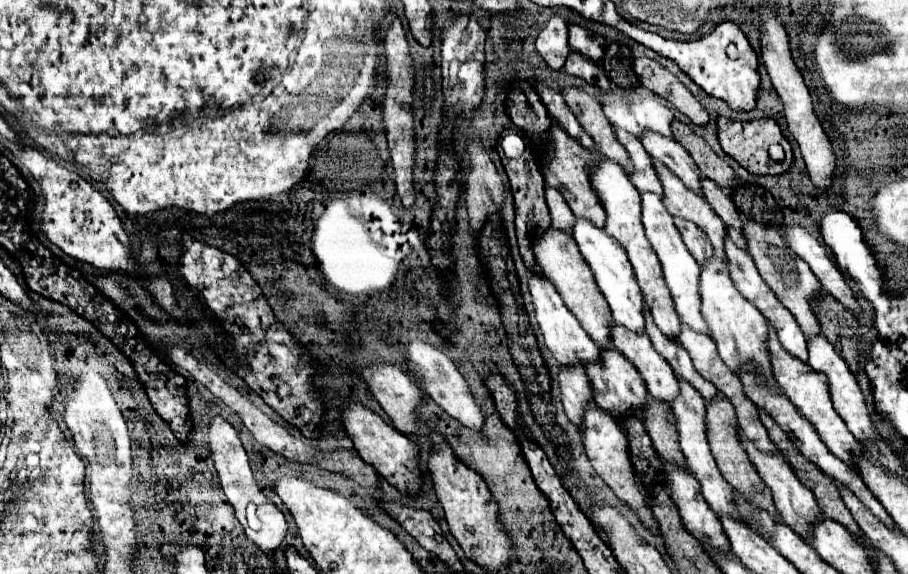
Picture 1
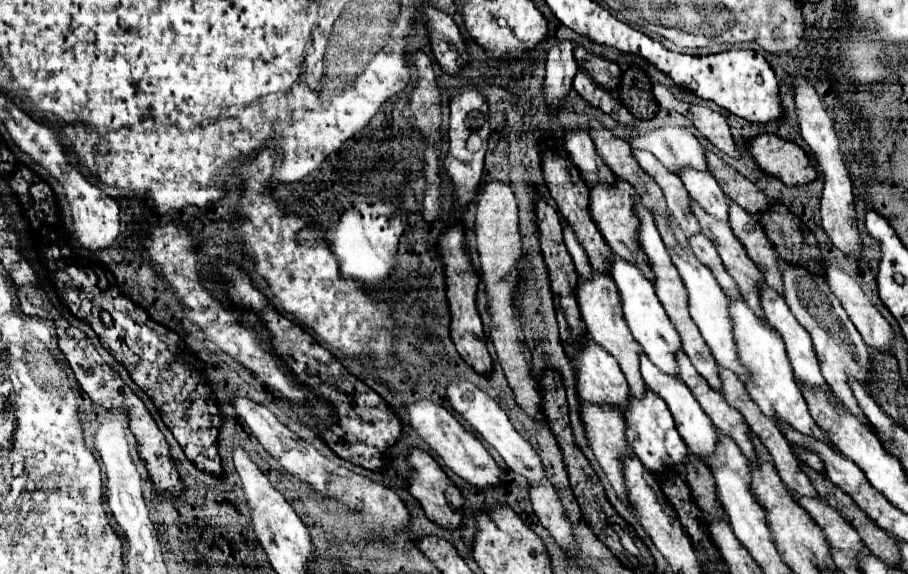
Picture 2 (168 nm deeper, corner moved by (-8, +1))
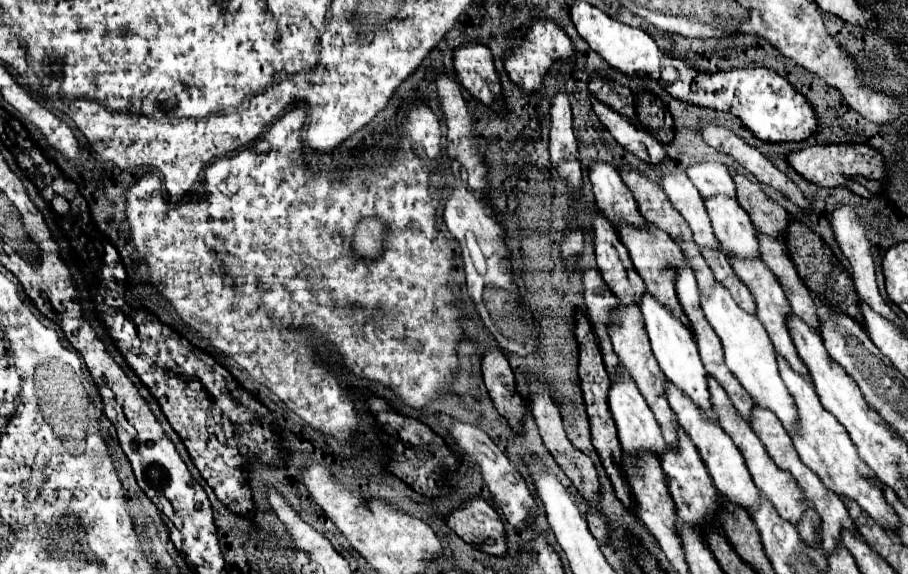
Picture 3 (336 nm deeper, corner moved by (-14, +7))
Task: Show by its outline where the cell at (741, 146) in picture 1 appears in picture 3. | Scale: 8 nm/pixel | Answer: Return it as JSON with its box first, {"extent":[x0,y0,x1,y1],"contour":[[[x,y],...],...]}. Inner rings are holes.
{"extent":[786,145,886,197],"contour":[[[808,145],[806,149],[790,151],[786,159],[790,167],[796,173],[800,173],[806,181],[820,187],[846,185],[856,195],[862,195],[862,197],[872,197],[876,193],[876,181],[878,183],[886,181],[882,155],[868,145]]]}

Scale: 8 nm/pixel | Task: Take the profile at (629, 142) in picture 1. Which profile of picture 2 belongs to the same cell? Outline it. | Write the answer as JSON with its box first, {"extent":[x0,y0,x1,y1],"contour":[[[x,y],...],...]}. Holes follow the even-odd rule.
{"extent":[634,149,700,237],"contour":[[[634,149],[634,157],[640,163],[640,167],[664,191],[664,197],[668,201],[668,211],[674,217],[674,221],[678,221],[678,227],[686,233],[686,237],[698,235],[700,233],[700,225],[698,225],[694,213],[690,211],[690,195],[684,189],[684,183],[680,181],[680,177],[676,177],[674,173],[670,173],[652,153]]]}

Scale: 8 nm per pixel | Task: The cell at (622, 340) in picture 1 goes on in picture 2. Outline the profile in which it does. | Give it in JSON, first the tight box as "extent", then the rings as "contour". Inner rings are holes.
{"extent":[640,353,718,461],"contour":[[[644,353],[640,357],[640,371],[642,371],[642,377],[644,377],[648,389],[652,389],[658,397],[662,397],[666,401],[666,405],[668,405],[674,421],[676,421],[676,429],[682,435],[682,439],[688,445],[688,449],[692,451],[692,455],[698,455],[702,461],[706,461],[710,457],[710,453],[714,453],[714,445],[718,443],[718,437],[716,437],[716,429],[710,423],[710,417],[702,411],[698,401],[690,393],[690,389],[680,379],[662,373],[656,365],[650,363],[650,359]]]}

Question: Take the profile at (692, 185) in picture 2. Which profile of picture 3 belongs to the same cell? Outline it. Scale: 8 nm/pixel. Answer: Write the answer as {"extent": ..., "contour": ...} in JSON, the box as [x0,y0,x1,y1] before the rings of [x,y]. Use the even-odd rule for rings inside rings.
{"extent":[704,195,758,257],"contour":[[[714,195],[704,199],[704,205],[724,253],[732,251],[734,255],[758,257],[756,229],[736,199],[728,195]]]}

